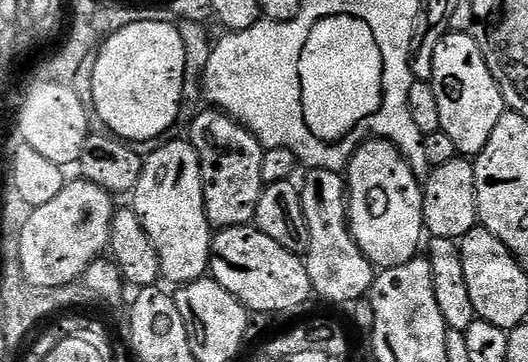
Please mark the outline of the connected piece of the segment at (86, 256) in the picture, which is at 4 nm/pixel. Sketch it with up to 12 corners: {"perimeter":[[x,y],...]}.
{"perimeter":[[83,177],[33,207],[24,282],[77,282],[108,251],[118,203]]}

